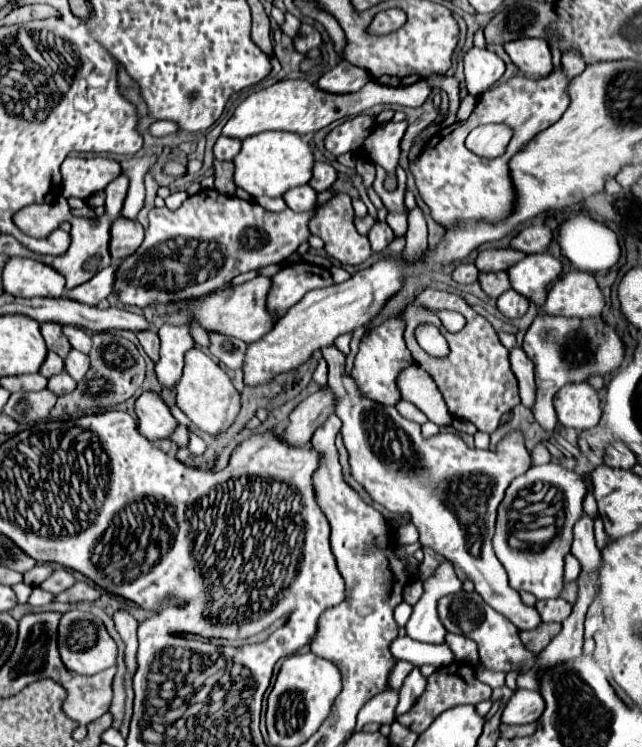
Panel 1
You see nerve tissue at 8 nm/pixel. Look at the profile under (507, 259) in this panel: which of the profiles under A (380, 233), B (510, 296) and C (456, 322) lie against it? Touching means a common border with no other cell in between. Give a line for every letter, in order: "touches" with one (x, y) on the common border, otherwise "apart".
A: apart
B: apart
C: apart

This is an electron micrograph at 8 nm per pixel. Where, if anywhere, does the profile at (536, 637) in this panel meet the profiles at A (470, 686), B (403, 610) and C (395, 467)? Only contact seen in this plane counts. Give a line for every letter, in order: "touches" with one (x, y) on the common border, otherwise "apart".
A: apart
B: apart
C: touches (531, 628)

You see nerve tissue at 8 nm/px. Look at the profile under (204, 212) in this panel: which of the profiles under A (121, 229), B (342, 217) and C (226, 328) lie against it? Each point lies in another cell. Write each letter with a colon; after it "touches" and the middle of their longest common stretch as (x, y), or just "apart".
A: touches (136, 249)
B: touches (310, 221)
C: touches (210, 292)

